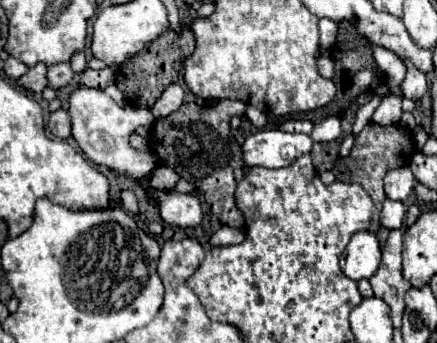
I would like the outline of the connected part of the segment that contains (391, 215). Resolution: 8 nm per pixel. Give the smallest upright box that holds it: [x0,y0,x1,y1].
[380,199,406,229]

